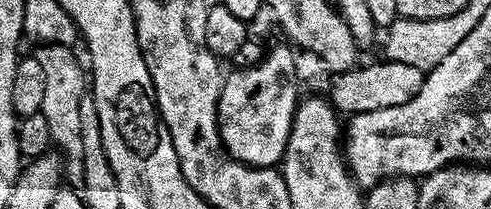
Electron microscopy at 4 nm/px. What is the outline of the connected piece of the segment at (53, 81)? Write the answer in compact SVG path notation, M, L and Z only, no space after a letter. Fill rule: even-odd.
M44 45L37 50L36 56L40 67L44 67L44 107L42 114L48 119L51 139L55 146L62 148L64 173L69 184L74 187L85 182L84 177L84 135L80 127L80 103L88 96L88 73L84 61L74 54L69 45ZM82 65L83 69L82 70Z

